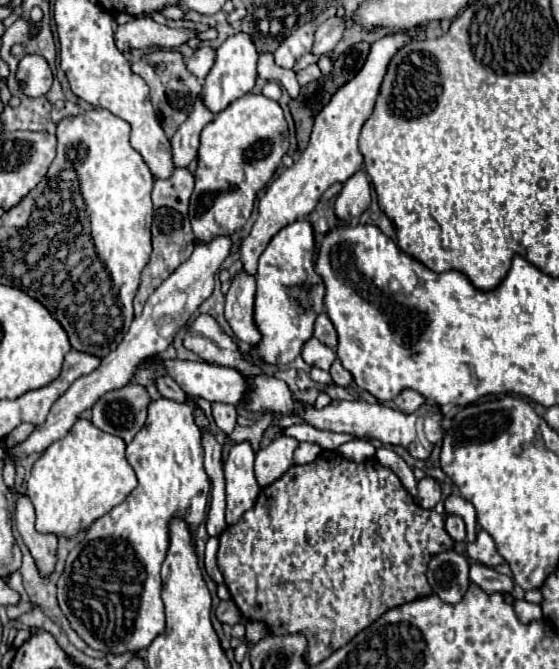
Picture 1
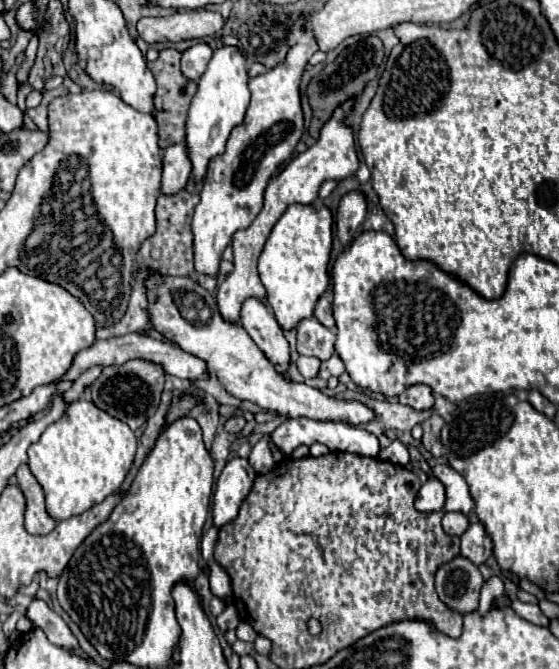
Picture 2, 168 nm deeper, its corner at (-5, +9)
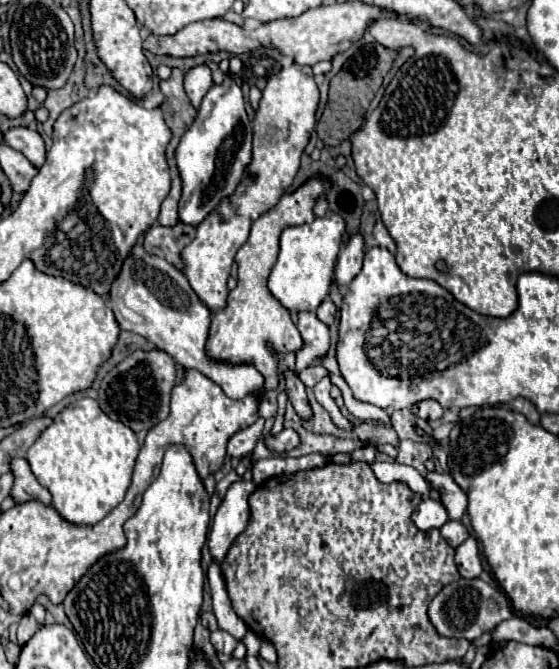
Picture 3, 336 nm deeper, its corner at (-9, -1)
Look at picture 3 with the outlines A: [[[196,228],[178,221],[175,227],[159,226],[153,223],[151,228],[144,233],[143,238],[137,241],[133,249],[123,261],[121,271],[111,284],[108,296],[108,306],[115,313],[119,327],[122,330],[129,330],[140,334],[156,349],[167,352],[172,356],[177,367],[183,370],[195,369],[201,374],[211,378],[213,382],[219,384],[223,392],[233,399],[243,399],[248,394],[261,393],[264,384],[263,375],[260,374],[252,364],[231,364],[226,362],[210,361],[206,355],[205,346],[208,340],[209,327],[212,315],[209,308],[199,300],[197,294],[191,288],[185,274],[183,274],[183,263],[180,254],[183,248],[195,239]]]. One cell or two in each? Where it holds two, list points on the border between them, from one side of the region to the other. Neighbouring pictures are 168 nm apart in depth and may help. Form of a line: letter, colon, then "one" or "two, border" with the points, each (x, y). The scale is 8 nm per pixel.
A: two, border (141, 240), (142, 246), (149, 253), (164, 257), (181, 270)

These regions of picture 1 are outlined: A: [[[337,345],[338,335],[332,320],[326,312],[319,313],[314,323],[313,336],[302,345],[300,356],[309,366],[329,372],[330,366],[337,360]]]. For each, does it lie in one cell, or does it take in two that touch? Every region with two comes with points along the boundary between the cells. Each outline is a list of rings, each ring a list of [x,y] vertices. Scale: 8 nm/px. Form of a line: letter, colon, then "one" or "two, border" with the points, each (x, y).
A: two, border (312, 336), (315, 336), (334, 349)

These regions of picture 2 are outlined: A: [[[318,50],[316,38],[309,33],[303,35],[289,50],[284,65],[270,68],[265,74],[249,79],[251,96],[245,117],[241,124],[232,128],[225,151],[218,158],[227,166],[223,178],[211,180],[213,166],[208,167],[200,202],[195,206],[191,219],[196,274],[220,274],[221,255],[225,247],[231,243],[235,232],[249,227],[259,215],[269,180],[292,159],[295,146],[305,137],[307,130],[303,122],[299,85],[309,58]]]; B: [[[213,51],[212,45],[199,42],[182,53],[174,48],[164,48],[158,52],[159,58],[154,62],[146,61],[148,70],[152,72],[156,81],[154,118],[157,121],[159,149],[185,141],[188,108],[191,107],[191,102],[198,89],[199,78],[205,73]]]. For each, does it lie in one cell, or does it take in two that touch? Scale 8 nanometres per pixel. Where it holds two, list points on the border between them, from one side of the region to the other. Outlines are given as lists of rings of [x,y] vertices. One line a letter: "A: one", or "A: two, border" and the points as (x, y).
A: one
B: two, border (182, 53), (180, 70), (189, 79), (197, 82)

